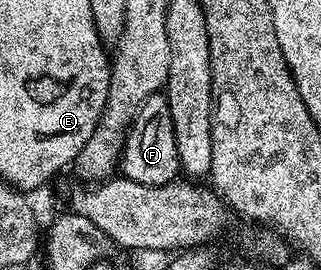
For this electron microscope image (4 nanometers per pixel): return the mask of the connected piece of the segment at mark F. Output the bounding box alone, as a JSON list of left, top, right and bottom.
[119,92,181,185]

